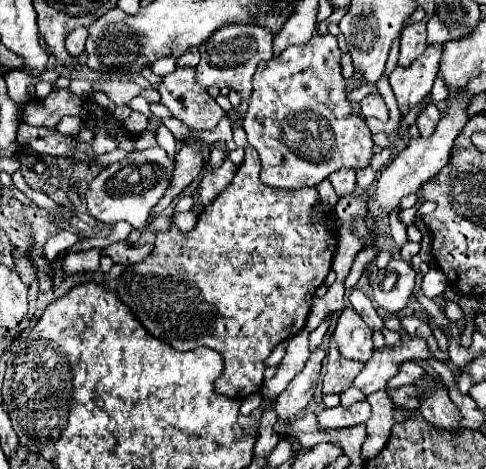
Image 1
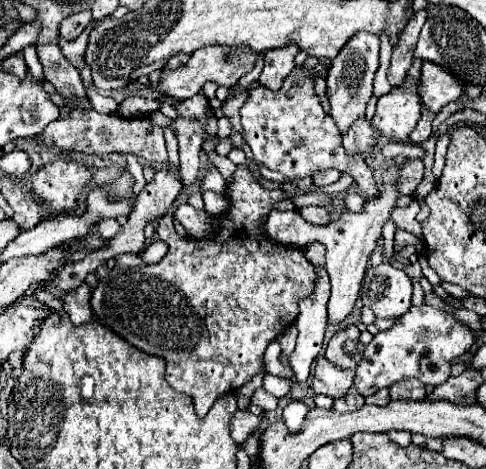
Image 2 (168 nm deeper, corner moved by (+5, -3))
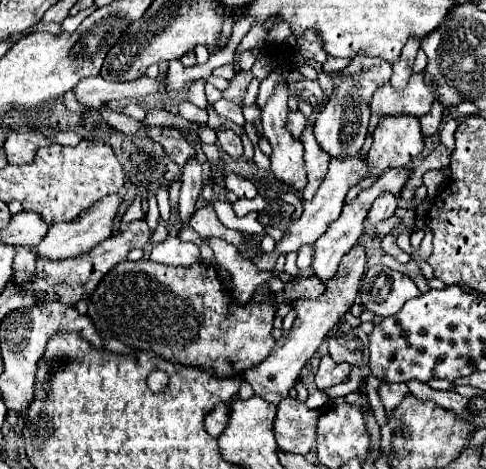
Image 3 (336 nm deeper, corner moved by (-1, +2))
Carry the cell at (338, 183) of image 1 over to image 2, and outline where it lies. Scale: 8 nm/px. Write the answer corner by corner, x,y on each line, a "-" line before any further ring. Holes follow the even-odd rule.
330,168
330,170
324,170
324,172
316,172
316,176
312,176
312,182
314,182
314,186
322,188
322,186
328,186
328,184
334,184
338,178
340,178
340,172

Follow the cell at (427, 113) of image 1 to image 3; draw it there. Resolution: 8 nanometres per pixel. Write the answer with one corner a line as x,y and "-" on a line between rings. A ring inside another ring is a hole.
434,103
432,111
420,117
422,135
424,135
424,137
430,137
430,135
434,135
434,133
438,131
440,123
442,123
442,105
440,105
440,103
-
438,109
440,109
440,111
438,111

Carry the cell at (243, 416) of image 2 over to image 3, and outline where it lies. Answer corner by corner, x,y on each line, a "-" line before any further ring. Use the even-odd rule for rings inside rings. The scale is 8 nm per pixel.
220,405
206,417
206,429
210,435
220,437
224,433
228,421
230,421
230,405

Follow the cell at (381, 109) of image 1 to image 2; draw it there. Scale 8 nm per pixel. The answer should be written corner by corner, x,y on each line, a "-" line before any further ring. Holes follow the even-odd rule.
362,118
362,120
356,120
356,124
352,124
348,134
342,138
342,144
346,152
360,154
368,162
374,158
376,138
378,138
378,132
374,132
374,128
366,118

